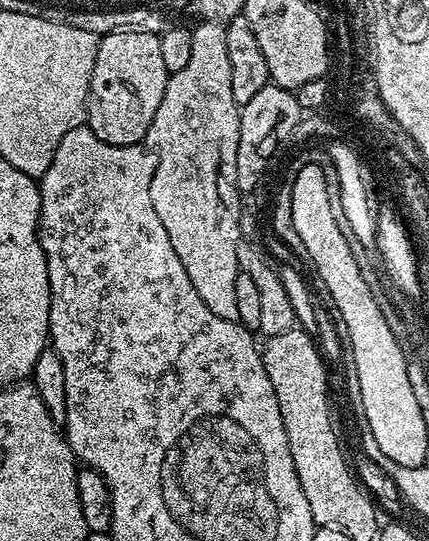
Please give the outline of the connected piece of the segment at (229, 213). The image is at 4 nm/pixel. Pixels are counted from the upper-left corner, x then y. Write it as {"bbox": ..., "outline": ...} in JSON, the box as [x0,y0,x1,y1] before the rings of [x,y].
{"bbox":[147,20,241,322],"outline":[[[206,20],[199,24],[191,30],[193,56],[181,72],[168,77],[161,108],[157,108],[147,133],[147,138],[155,141],[156,157],[149,196],[153,196],[153,208],[165,224],[173,252],[181,259],[193,288],[197,288],[197,296],[221,320],[237,322],[241,192],[235,185],[241,108],[233,100],[233,88],[229,88],[225,25]]]}

